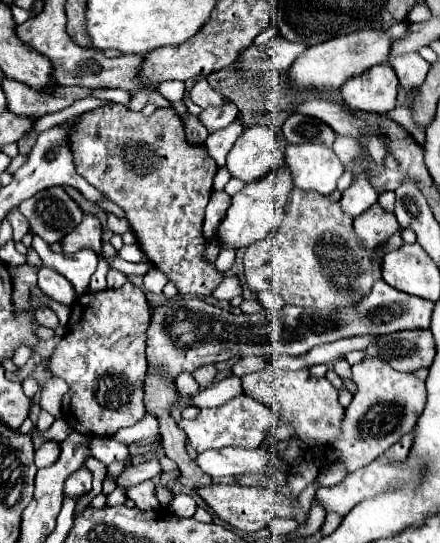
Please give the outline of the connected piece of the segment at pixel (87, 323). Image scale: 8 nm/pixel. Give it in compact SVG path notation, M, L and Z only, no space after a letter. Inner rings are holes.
M125 282L115 290L87 292L71 304L71 316L67 334L53 350L47 368L53 376L63 378L69 384L69 392L63 396L65 422L87 436L113 436L119 428L137 424L147 412L143 406L143 382L147 372L145 340L151 322L151 312L145 300L145 292L131 282Z

